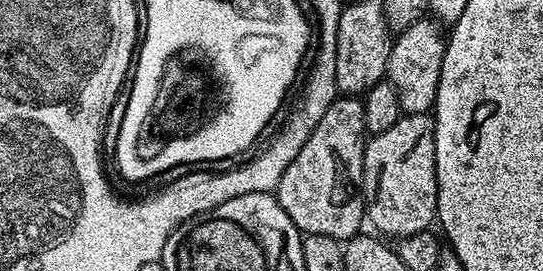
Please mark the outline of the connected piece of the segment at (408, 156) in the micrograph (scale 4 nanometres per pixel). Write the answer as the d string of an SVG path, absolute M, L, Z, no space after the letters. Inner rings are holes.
M402 114L397 125L368 138L363 149L361 194L366 222L372 223L380 236L395 235L401 240L428 230L436 222L437 153L435 120L430 114Z

